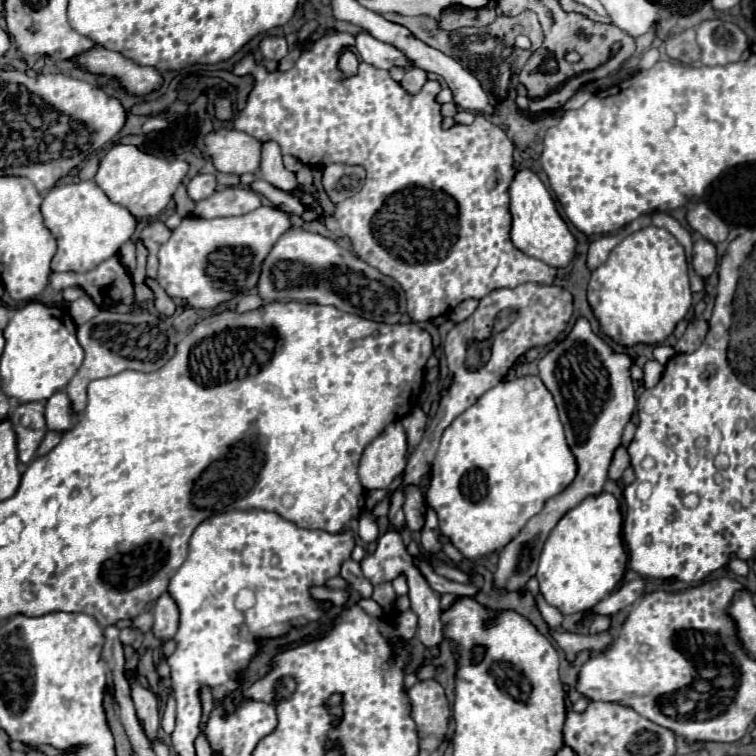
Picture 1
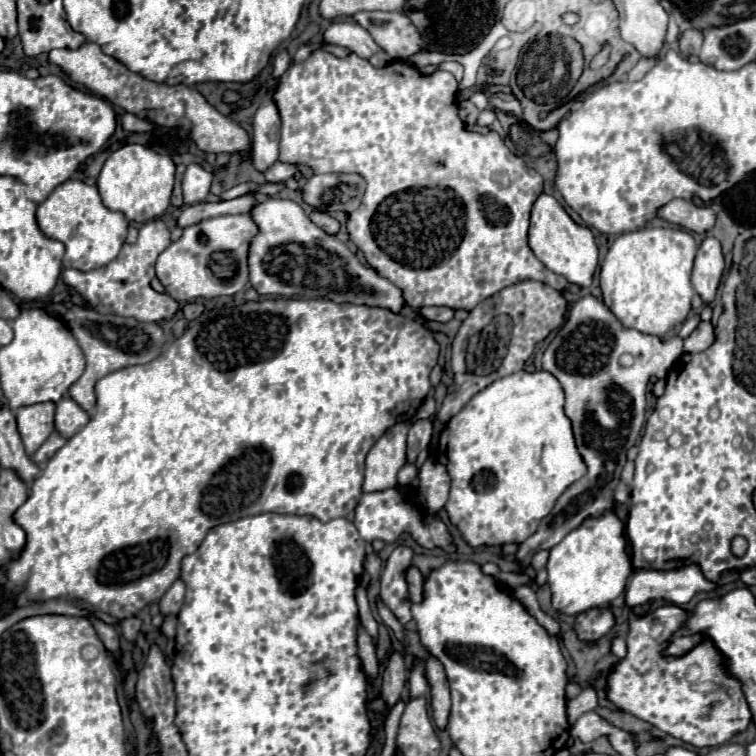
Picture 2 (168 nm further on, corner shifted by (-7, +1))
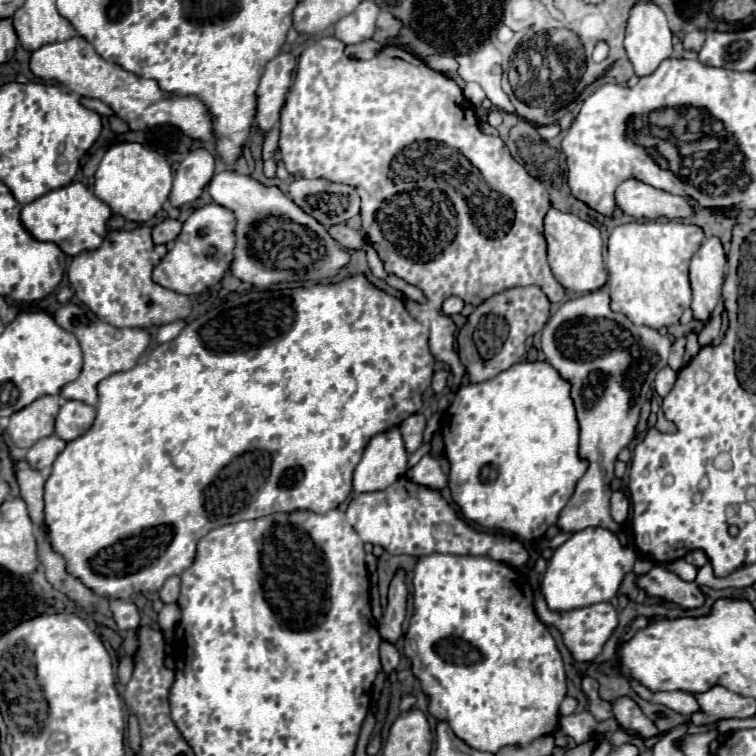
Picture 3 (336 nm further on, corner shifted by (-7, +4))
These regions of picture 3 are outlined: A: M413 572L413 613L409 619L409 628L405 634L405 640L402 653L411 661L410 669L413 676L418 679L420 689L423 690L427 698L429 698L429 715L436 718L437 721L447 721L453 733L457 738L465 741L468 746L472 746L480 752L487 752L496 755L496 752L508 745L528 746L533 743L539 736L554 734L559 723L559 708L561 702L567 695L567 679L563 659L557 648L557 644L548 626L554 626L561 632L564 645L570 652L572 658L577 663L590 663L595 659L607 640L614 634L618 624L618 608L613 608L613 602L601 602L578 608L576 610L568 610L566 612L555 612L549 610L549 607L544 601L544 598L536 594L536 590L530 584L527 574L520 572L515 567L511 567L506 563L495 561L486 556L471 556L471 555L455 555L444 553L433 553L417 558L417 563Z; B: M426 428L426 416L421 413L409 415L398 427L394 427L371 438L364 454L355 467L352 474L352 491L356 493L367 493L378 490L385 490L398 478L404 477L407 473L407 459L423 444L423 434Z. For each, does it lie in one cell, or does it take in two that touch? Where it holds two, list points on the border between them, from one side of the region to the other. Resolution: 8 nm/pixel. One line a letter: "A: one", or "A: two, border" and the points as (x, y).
A: two, border (535, 593), (533, 607), (536, 615), (548, 625)
B: two, border (398, 427), (403, 445), (409, 453)

